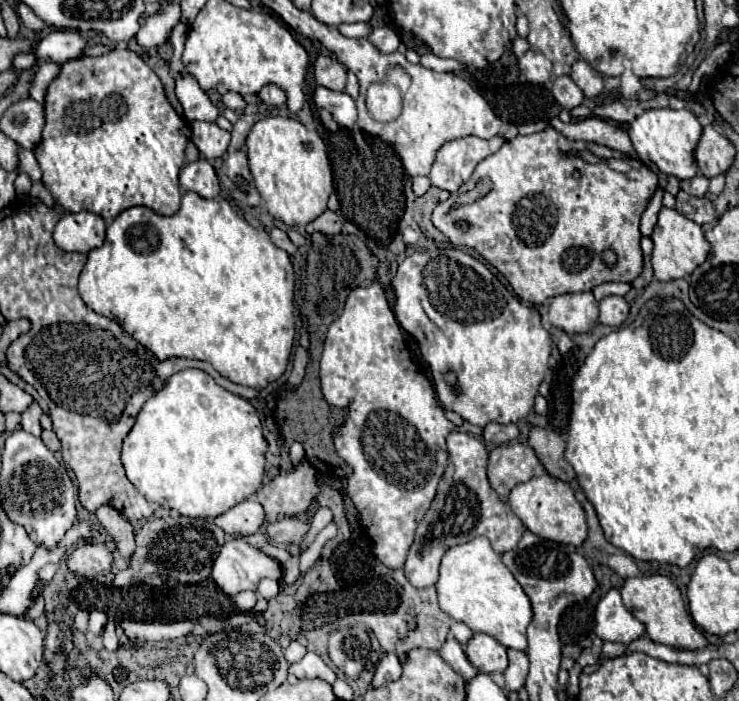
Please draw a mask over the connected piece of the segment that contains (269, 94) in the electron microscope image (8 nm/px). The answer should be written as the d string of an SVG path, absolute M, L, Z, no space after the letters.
M266 85L266 87L262 87L262 89L258 91L258 97L260 97L260 101L266 103L266 105L276 105L276 107L280 107L280 105L286 103L286 95L284 95L284 91L278 89L278 87L274 87L274 85Z

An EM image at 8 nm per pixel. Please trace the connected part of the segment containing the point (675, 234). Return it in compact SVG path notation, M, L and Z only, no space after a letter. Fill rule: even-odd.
M662 207L658 213L658 223L652 231L652 241L654 241L652 267L654 267L654 277L660 281L688 277L698 265L704 263L710 251L710 243L704 239L704 229L692 219L678 213L676 209L668 209L668 207Z

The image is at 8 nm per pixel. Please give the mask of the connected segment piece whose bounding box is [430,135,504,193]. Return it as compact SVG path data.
M472 135L446 141L436 153L430 171L431 184L450 193L458 191L458 187L470 179L474 167L488 155L496 153L502 143L502 137L480 139Z

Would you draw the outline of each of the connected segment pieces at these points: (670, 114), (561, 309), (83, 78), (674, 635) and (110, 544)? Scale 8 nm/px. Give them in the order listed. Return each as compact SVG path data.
M648 109L636 121L630 125L630 139L632 145L642 161L648 159L666 175L678 177L678 179L692 179L698 175L698 165L696 165L696 145L702 135L702 125L698 123L696 115L688 109Z
M566 293L550 301L550 323L568 335L584 333L598 321L598 301L592 293Z
M114 49L108 55L64 63L58 79L48 87L44 109L46 127L34 153L44 173L44 185L66 211L94 211L106 223L112 223L122 209L132 205L148 205L160 215L174 215L178 211L182 199L178 173L184 165L190 125L172 109L160 79L136 53Z
M638 575L628 577L620 589L622 601L628 611L634 613L638 621L644 623L646 635L654 639L656 643L664 643L670 647L682 647L682 649L702 649L708 645L706 635L694 625L680 589L676 583L666 575Z
M82 541L66 559L68 571L80 577L96 577L108 571L114 563L116 541Z

